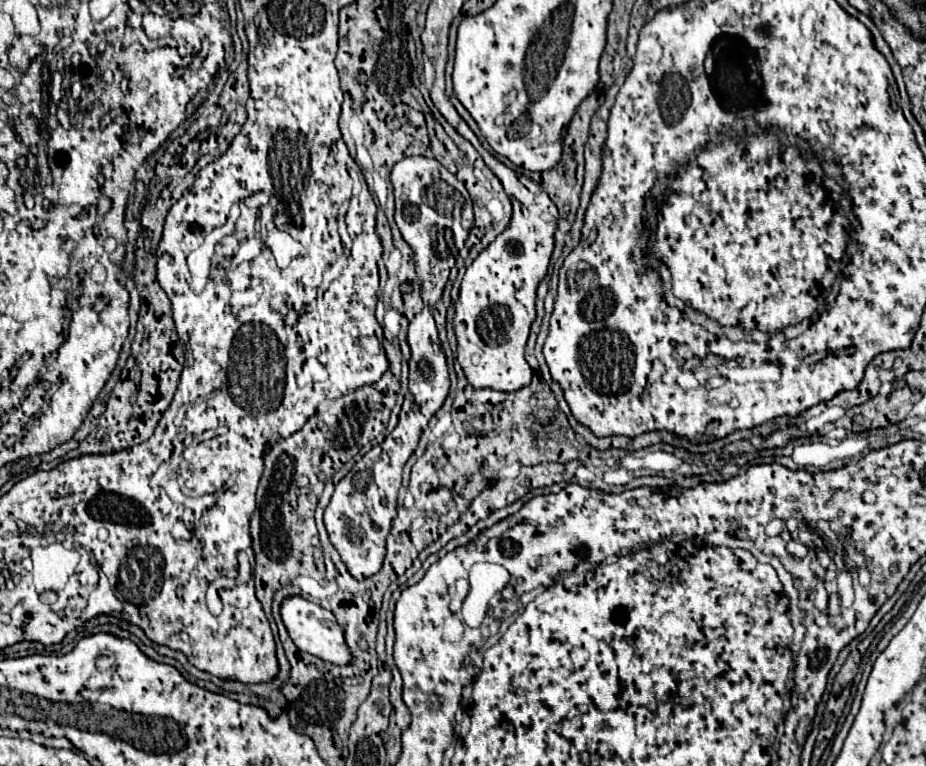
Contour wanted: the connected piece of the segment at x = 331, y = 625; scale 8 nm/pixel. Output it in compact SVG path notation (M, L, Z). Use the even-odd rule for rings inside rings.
M289 597L289 599L283 601L281 617L283 617L283 623L289 631L289 637L293 639L293 643L301 651L311 653L311 655L319 657L321 661L327 661L327 663L333 663L333 665L349 665L355 659L353 653L349 651L347 643L345 643L343 629L337 623L335 615L331 611L323 609L321 605L305 601L303 597Z

